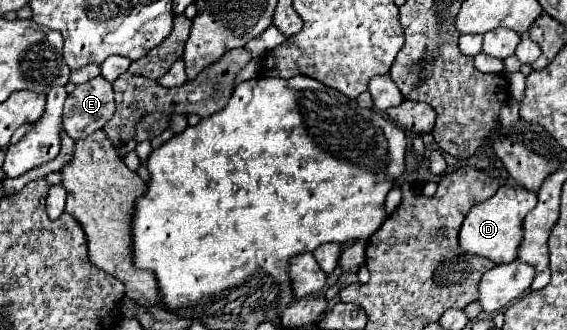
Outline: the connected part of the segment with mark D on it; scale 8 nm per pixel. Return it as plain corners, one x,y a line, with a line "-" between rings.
501,186
495,192
495,196
475,204
465,216
459,232
459,244
463,252
485,256
495,264
513,262
523,242
523,218
535,206
537,206
537,192
531,192
523,186

